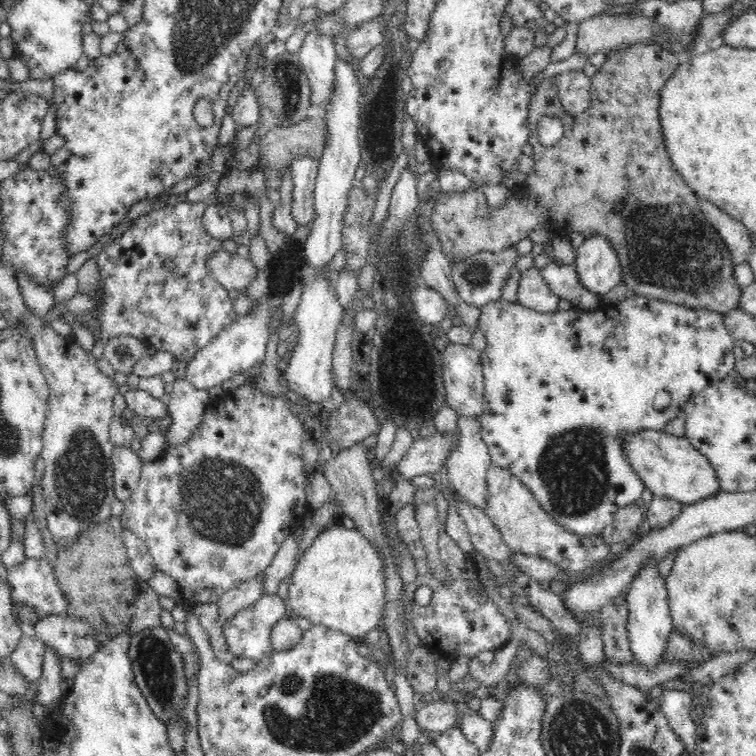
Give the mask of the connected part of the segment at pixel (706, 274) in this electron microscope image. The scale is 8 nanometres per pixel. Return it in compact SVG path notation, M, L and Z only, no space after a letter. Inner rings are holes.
M632 45L616 48L606 55L606 62L598 70L591 83L591 103L588 110L572 116L563 110L558 99L556 80L544 79L532 95L528 124L533 151L534 167L527 173L529 183L519 184L520 190L499 207L478 206L478 192L444 193L438 190L438 198L432 209L432 228L436 233L444 255L450 262L471 257L486 250L500 252L528 238L532 230L543 229L546 224L556 226L556 237L568 238L570 232L584 235L605 236L616 251L623 268L622 281L629 292L645 295L680 306L714 310L724 316L729 310L740 309L740 287L734 277L728 247L718 231L706 220L699 207L699 199L677 173L666 150L662 124L658 114L661 86L670 79L679 66L678 56L660 45ZM542 116L556 116L564 126L562 140L546 147L538 139L538 121ZM622 200L624 208L616 211L614 204Z

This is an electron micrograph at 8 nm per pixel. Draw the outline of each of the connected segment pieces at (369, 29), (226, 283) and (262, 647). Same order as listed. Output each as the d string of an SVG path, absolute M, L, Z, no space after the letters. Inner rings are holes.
M380 17L356 26L346 38L346 47L356 59L364 59L385 38L385 20Z
M226 249L210 253L206 259L206 266L210 275L222 287L232 290L246 289L259 274L258 267L252 259Z
M278 593L264 595L254 606L241 611L233 620L223 626L223 635L228 643L230 652L235 657L261 661L272 654L273 646L271 641L272 628L276 622L286 618L288 613L285 611L285 602Z

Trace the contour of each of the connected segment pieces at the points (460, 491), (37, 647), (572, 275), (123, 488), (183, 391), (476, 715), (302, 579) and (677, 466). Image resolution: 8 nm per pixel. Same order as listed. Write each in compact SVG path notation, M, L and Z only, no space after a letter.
M461 418L457 422L459 428L459 443L456 450L447 458L449 483L454 493L466 503L485 511L488 503L487 473L491 458L487 444L481 435L480 418Z
M23 635L12 652L12 662L26 677L28 685L42 676L44 653L45 644L37 635L34 637Z
M552 259L542 269L544 281L560 299L569 300L575 309L582 311L595 311L605 301L600 294L586 290L578 279L575 263L564 265Z
M116 446L112 460L116 499L123 502L138 488L143 460L139 453L132 451L130 446L128 448Z
M176 379L168 405L171 425L167 430L166 446L186 444L198 430L211 402L206 390L198 390L186 379Z
M465 702L460 712L458 726L462 729L462 733L466 735L468 741L476 746L481 754L484 750L490 748L492 738L494 738L493 723L482 718L479 712L471 710Z
M332 525L324 528L297 562L288 586L293 616L358 640L382 626L387 604L384 561L377 547L357 528Z
M642 429L635 433L624 433L621 445L629 466L655 497L673 499L684 506L696 504L708 496L716 496L718 492L722 492L716 471L712 469L709 460L685 436L671 435L665 430Z

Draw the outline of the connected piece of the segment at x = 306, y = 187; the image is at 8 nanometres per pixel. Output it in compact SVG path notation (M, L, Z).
M296 155L291 162L293 181L292 216L296 223L304 225L315 216L313 190L319 171L318 159L312 155Z

